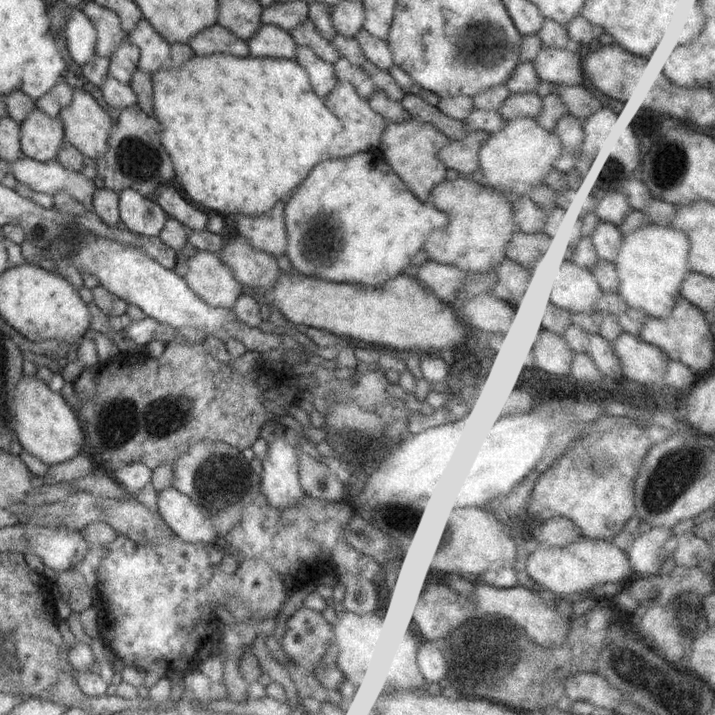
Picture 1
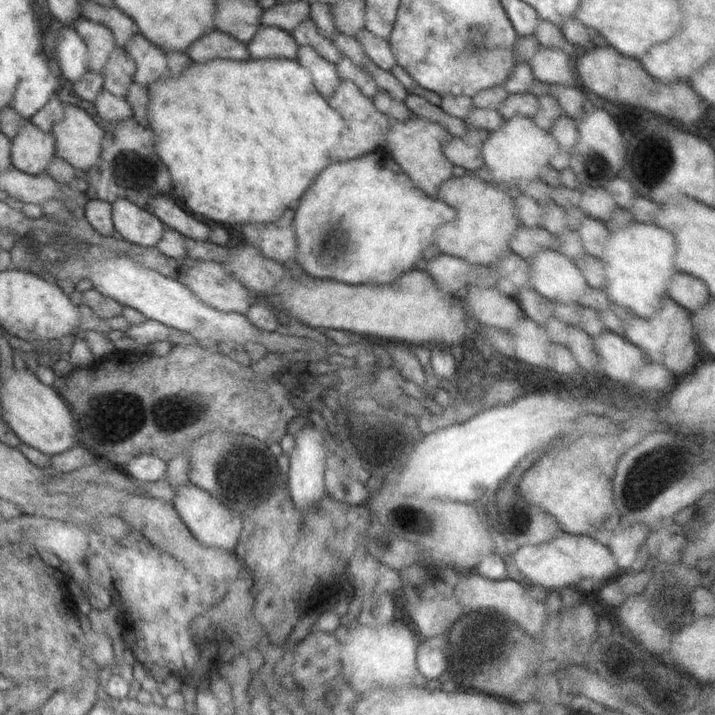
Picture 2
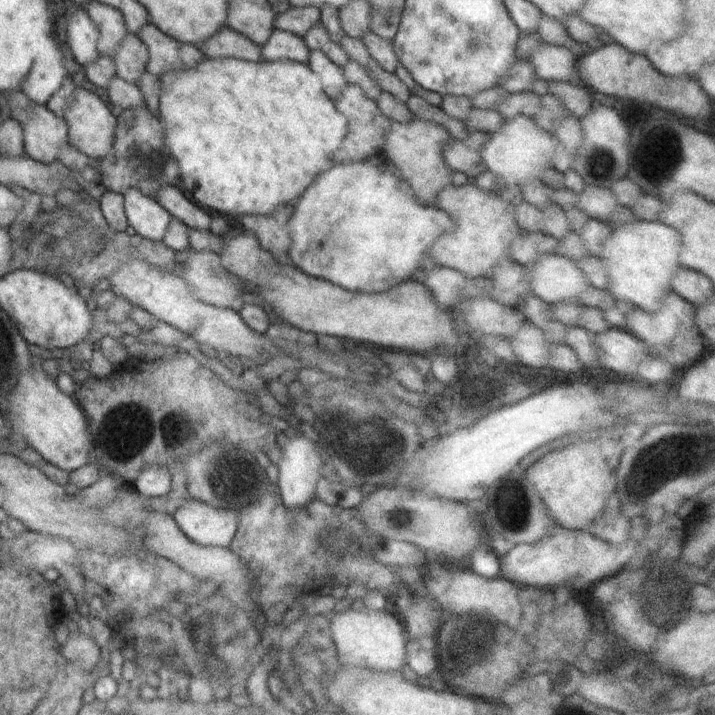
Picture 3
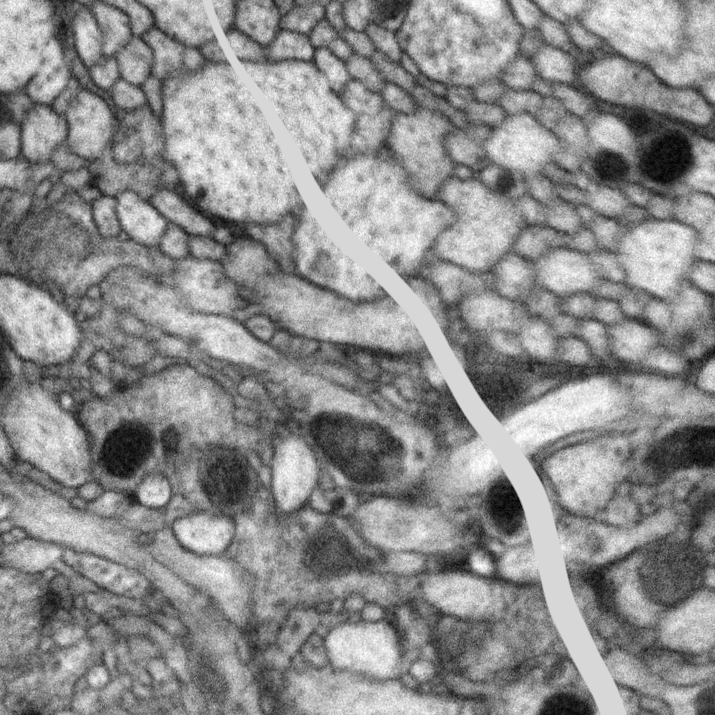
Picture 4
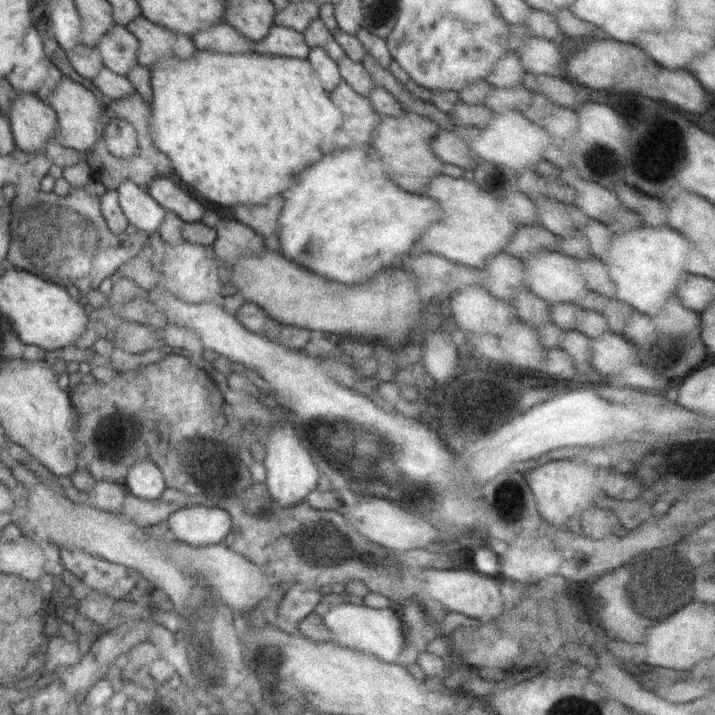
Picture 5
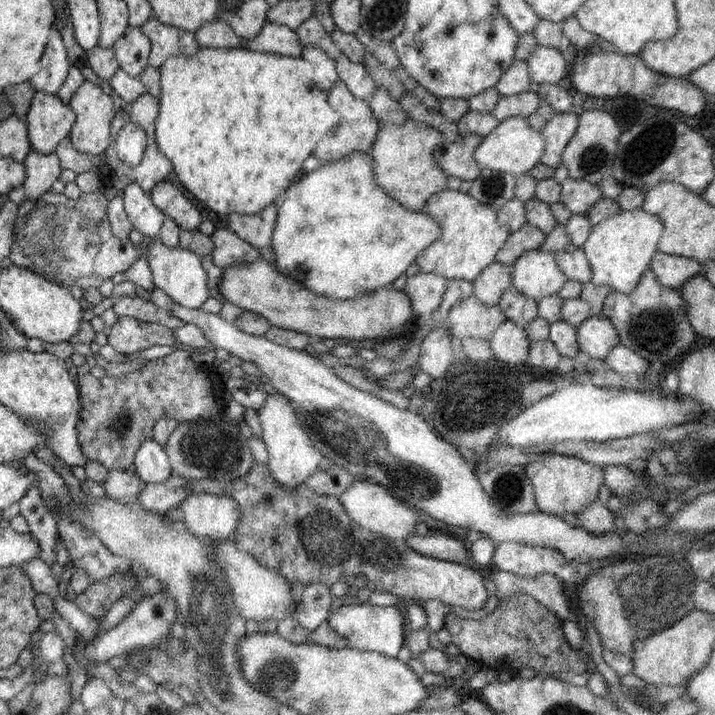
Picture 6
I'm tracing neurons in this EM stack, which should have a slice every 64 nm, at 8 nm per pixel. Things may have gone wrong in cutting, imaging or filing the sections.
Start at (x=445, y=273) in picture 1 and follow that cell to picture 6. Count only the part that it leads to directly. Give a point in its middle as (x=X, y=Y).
(x=428, y=291)

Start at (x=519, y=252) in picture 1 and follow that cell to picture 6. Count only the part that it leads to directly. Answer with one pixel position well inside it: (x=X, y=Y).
(x=527, y=238)

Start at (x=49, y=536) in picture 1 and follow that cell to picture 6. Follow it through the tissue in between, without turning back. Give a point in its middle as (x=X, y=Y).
(x=3, y=549)

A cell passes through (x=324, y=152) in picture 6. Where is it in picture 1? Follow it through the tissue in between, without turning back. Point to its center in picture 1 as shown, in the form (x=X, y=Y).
(x=364, y=130)

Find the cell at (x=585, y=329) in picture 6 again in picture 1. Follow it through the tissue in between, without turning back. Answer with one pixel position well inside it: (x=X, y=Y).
(x=645, y=365)

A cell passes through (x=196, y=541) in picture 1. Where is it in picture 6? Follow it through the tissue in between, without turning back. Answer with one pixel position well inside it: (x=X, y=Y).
(x=204, y=516)

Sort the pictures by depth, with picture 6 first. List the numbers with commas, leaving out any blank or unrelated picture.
6, 5, 4, 3, 2, 1

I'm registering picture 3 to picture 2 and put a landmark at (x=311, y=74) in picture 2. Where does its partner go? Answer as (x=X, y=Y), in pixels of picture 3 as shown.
(x=322, y=80)

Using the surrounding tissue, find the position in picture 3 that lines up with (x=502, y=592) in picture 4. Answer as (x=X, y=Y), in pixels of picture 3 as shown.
(x=505, y=592)

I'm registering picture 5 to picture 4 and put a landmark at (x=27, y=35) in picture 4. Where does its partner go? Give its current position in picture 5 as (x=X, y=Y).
(x=8, y=26)

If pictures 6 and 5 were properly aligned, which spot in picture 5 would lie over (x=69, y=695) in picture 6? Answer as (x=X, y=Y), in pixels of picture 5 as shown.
(x=74, y=699)

